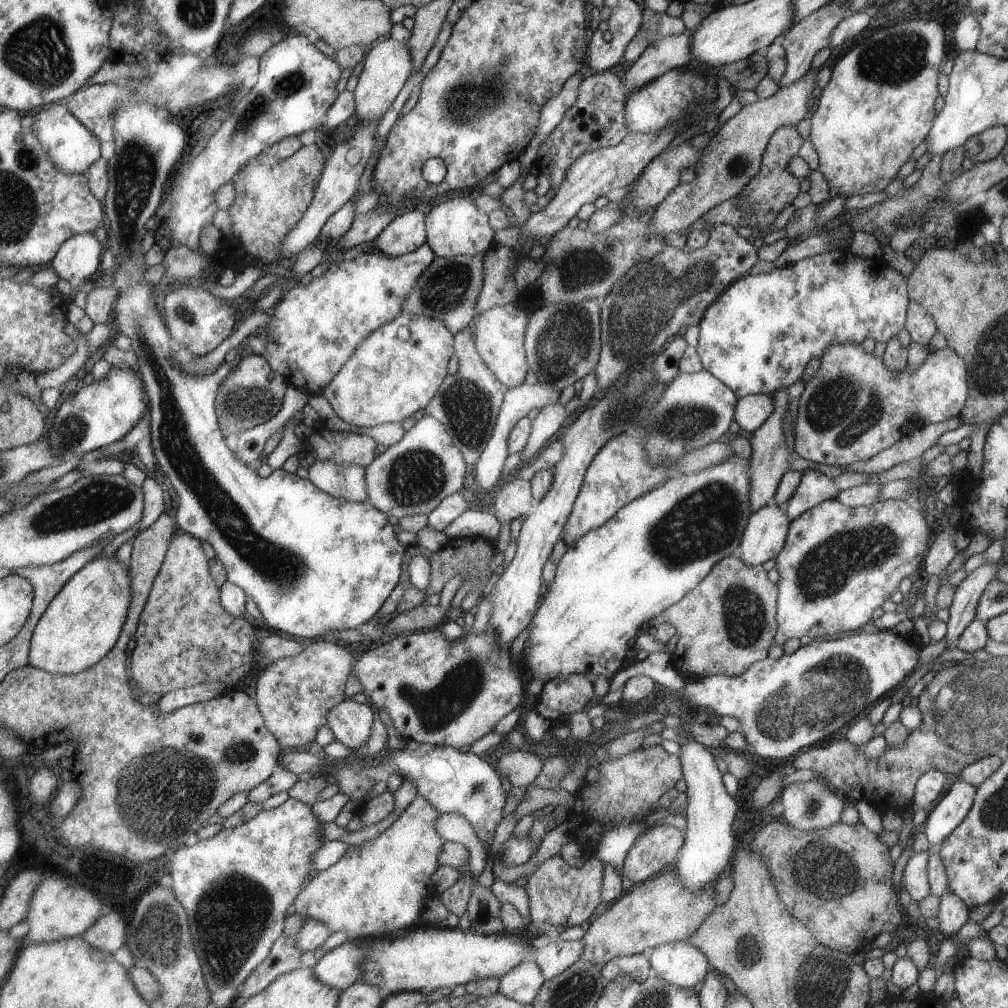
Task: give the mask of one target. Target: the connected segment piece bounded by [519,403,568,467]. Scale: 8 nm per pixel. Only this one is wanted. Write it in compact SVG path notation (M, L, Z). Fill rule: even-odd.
M560 403L540 408L538 416L532 420L531 439L527 443L527 449L520 452L519 467L528 464L528 458L532 458L540 448L546 446L546 442L560 430L566 418L566 408Z

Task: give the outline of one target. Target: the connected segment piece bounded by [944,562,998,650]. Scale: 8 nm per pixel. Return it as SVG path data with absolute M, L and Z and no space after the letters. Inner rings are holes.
M984 562L976 570L968 573L966 579L956 587L952 605L949 607L950 618L947 623L946 650L956 648L956 642L969 626L976 619L976 608L978 600L984 593L986 586L996 579L997 564Z

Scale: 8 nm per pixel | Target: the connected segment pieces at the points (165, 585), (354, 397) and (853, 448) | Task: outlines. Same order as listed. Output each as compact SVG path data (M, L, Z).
M186 532L172 539L140 614L131 676L142 705L157 704L173 691L202 684L213 683L220 694L228 693L244 688L252 674L254 628L248 618L226 614L200 542Z
M403 313L393 322L370 334L321 394L326 397L338 418L352 426L366 428L385 423L402 423L408 416L426 408L428 402L439 393L449 376L448 364L454 354L454 332L446 323L423 315Z
M850 342L844 344L844 346L842 346L842 344L840 344L840 346L838 346L838 344L836 344L836 346L831 346L831 348L827 350L827 353L821 358L821 361L822 364L820 364L818 372L810 378L810 382L805 384L804 392L802 392L800 400L798 400L798 413L796 422L794 422L795 444L793 450L800 458L814 462L814 464L846 467L846 464L854 464L854 462L858 463L869 460L870 458L875 457L876 454L888 449L890 446L896 445L896 442L899 442L900 438L904 437L909 432L912 425L910 417L915 423L941 423L945 420L960 416L966 400L968 399L968 366L966 366L966 362L964 362L964 360L962 360L962 358L960 358L960 356L950 347L936 351L930 349L928 357L918 366L918 368L916 368L916 370L908 368L908 370L902 370L902 372L898 372L898 374L894 374L892 370L888 370L886 364L884 364L884 360L880 358L880 356L876 356L874 352L868 354L868 352L864 352L864 348L862 348L861 344L850 344Z

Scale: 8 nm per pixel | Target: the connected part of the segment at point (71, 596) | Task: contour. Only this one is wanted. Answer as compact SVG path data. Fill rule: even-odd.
M96 558L84 566L48 604L32 634L29 665L55 675L90 669L111 651L131 607L131 575L115 558Z

